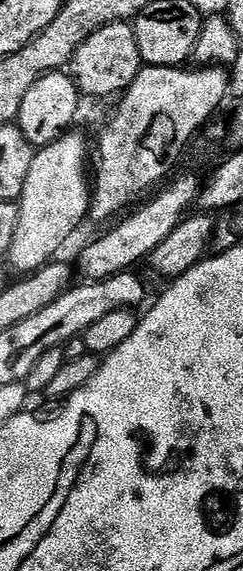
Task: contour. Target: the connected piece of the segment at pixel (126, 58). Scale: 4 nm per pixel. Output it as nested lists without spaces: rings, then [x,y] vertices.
[[[125,22],[101,27],[96,33],[92,33],[92,37],[88,37],[88,41],[84,41],[84,45],[76,49],[74,58],[68,64],[68,71],[83,96],[95,95],[102,99],[105,95],[117,96],[125,92],[142,72],[143,66],[134,28],[129,22]]]

